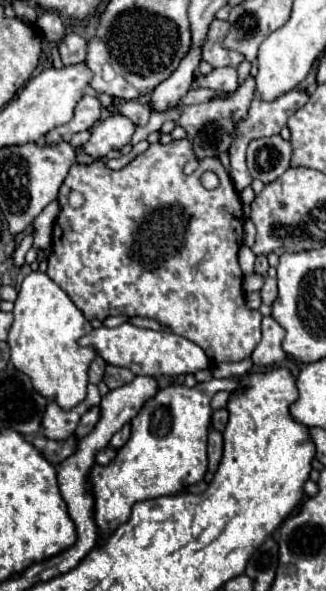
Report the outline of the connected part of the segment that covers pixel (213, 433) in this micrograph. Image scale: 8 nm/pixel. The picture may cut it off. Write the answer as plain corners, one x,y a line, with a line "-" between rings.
213,426
209,428
209,472
215,472
223,454
223,434
215,430

